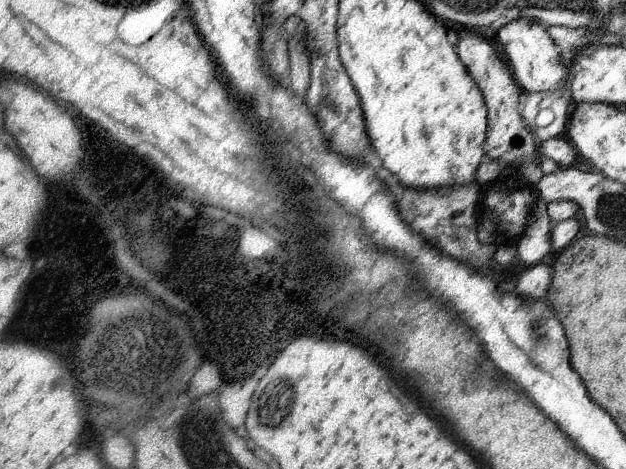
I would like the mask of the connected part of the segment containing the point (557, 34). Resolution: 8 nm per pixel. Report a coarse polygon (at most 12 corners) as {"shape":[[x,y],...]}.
{"shape":[[550,25],[562,64],[574,66],[580,48],[606,46],[598,28]]}

